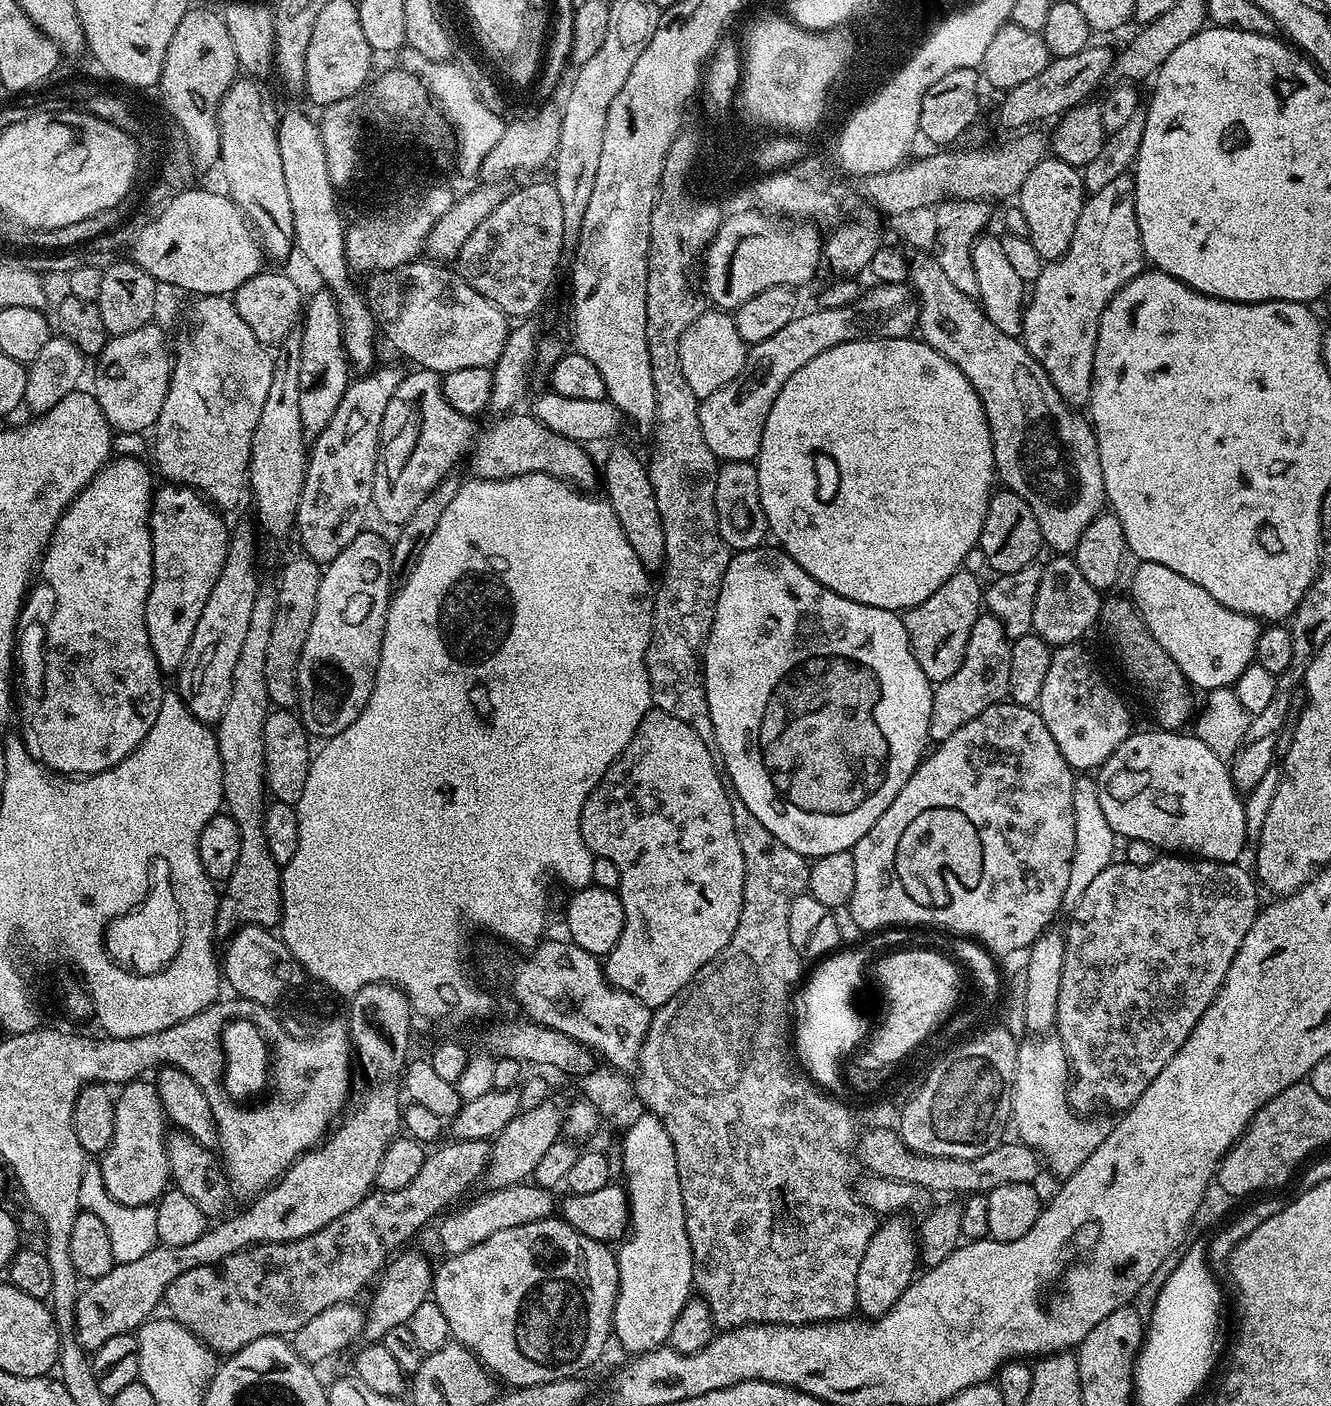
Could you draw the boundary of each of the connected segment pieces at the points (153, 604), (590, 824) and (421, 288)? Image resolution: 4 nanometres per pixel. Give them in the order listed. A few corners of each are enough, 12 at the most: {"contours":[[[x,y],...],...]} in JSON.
{"contours":[[[196,489],[153,491],[146,630],[182,666],[230,528]],[[659,710],[582,806],[620,871],[609,984],[662,1007],[734,938],[712,751]],[[451,267],[377,272],[366,299],[413,365],[492,368],[509,317]]]}

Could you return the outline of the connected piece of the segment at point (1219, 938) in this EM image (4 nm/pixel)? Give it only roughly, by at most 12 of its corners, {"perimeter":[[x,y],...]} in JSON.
{"perimeter":[[1239,863],[1095,873],[1055,1035],[1079,1114],[1190,1038],[1262,900]]}

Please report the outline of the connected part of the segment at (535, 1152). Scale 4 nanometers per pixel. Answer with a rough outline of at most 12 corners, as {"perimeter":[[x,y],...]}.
{"perimeter":[[550,1098],[491,1141],[487,1187],[525,1183],[561,1136]]}

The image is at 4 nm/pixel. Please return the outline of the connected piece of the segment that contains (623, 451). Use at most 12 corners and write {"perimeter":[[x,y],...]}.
{"perimeter":[[616,446],[602,464],[606,498],[649,572],[665,534],[645,461]]}

